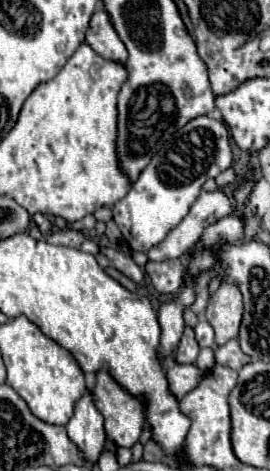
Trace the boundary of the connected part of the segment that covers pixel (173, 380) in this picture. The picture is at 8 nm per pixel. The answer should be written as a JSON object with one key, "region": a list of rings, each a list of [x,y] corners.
{"region":[[[170,365],[168,367],[168,383],[170,389],[178,399],[182,399],[188,391],[192,391],[200,381],[204,373],[196,365]]]}

